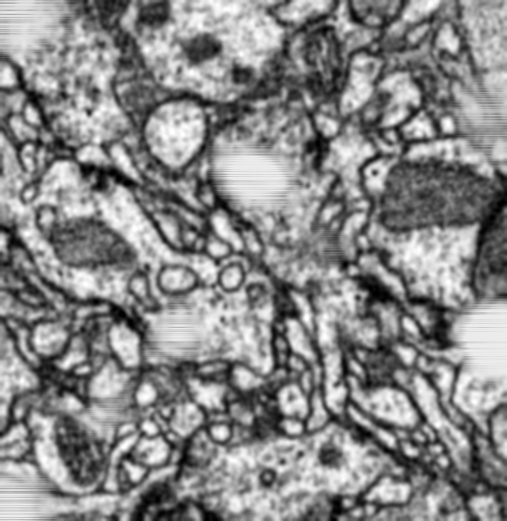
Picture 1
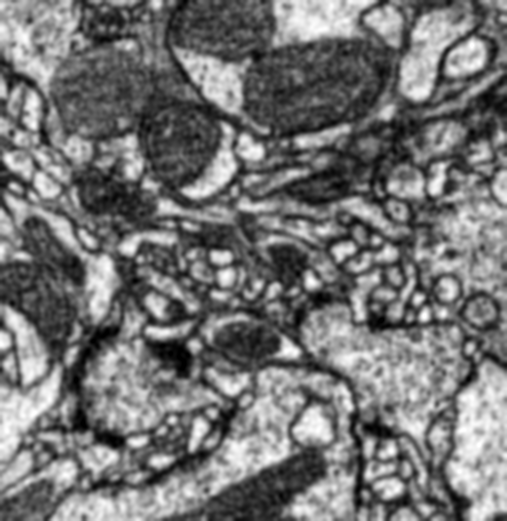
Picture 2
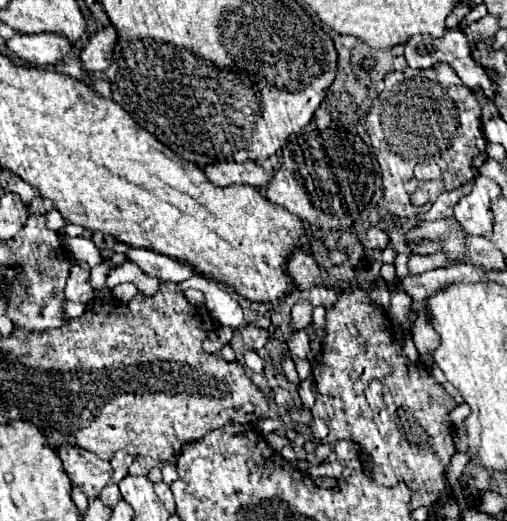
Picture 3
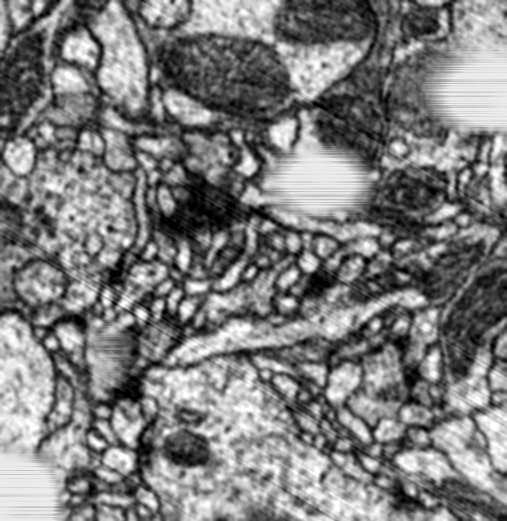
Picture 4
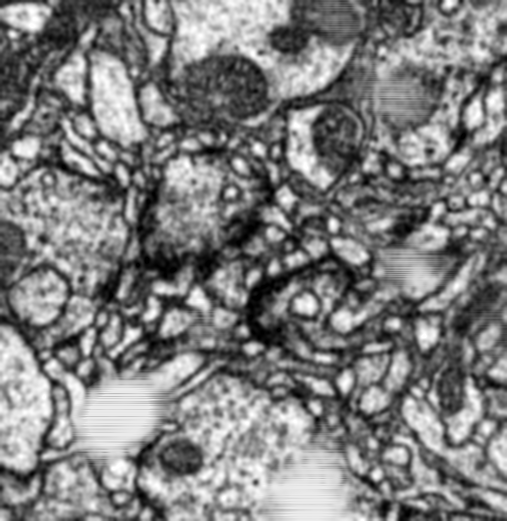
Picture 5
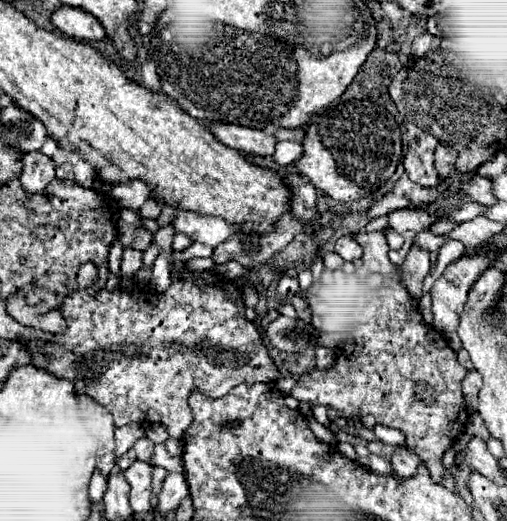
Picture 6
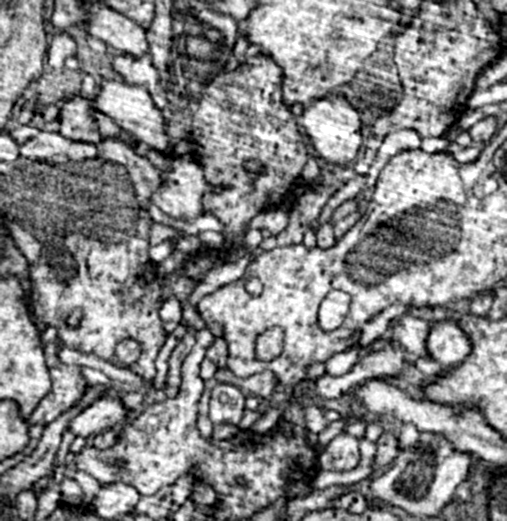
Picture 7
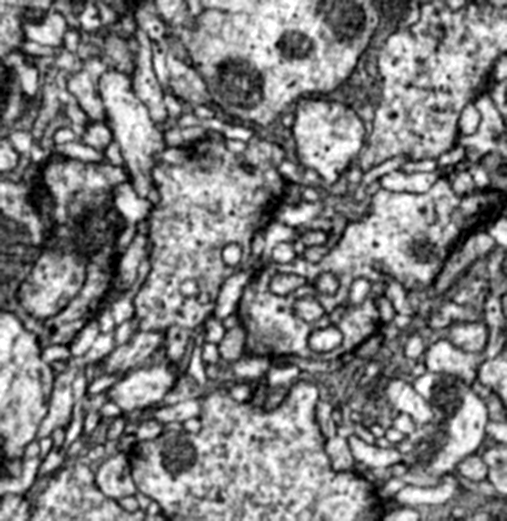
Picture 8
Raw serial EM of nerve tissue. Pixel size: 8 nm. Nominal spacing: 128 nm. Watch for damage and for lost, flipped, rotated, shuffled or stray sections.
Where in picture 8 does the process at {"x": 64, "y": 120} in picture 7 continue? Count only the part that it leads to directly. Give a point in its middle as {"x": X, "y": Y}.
{"x": 97, "y": 135}

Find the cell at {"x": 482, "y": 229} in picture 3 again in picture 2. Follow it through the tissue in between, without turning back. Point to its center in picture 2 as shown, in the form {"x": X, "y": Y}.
{"x": 18, "y": 162}

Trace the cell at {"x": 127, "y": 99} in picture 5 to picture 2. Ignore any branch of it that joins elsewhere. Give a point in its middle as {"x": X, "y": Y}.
{"x": 433, "y": 32}

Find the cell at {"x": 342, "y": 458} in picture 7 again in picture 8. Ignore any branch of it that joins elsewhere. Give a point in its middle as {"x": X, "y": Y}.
{"x": 370, "y": 456}

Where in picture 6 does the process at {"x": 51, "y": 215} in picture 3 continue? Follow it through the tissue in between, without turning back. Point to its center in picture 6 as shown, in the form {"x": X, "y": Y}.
{"x": 83, "y": 171}

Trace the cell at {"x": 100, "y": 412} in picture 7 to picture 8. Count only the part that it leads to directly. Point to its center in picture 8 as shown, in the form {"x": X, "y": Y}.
{"x": 142, "y": 388}

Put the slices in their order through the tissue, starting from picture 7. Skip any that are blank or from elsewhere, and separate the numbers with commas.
7, 1, 8, 5, 4, 2, 6, 3

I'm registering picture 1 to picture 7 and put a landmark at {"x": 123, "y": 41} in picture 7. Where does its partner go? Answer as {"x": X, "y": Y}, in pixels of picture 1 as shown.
{"x": 383, "y": 41}

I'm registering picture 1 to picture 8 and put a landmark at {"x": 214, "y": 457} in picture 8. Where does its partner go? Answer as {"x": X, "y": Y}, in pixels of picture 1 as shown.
{"x": 292, "y": 457}

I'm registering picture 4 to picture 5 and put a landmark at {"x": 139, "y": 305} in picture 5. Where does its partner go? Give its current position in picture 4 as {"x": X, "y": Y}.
{"x": 147, "y": 288}

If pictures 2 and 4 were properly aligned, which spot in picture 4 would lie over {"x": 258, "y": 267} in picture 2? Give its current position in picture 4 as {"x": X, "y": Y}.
{"x": 259, "y": 257}

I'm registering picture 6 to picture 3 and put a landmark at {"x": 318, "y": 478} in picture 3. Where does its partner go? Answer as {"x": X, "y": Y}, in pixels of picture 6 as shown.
{"x": 333, "y": 449}

